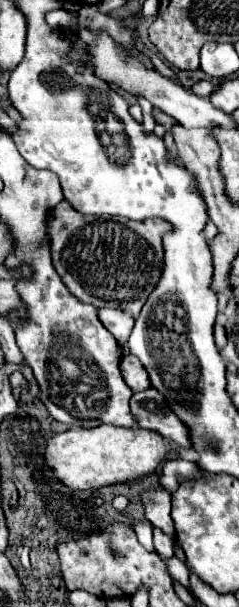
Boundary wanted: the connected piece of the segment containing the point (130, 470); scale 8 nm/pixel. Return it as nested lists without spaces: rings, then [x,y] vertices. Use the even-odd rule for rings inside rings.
[[[103,424],[99,428],[69,428],[47,440],[43,454],[45,466],[53,470],[57,482],[69,486],[71,490],[97,490],[115,482],[137,480],[151,474],[161,460],[167,456],[167,442],[161,434],[151,430],[127,430]]]

